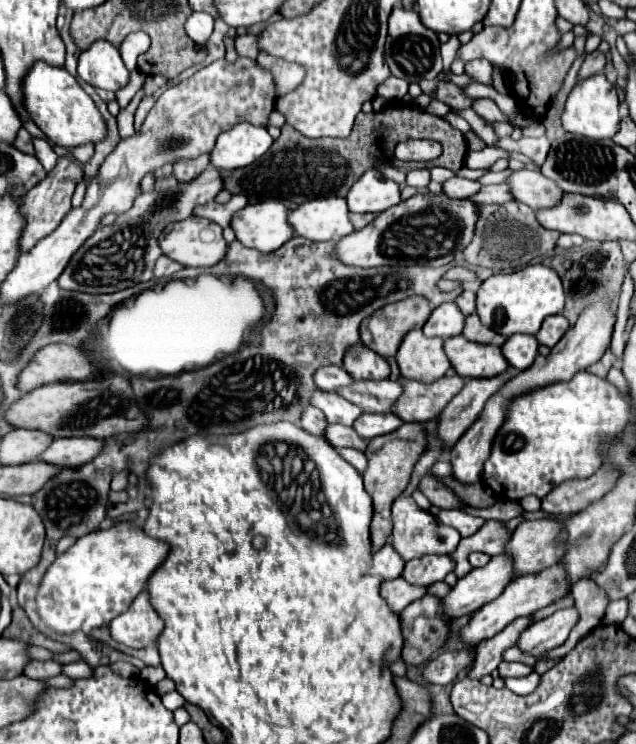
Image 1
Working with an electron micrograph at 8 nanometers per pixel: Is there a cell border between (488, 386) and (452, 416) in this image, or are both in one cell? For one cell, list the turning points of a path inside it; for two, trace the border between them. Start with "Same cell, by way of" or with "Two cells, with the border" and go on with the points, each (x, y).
Same cell, by way of (466, 395)

